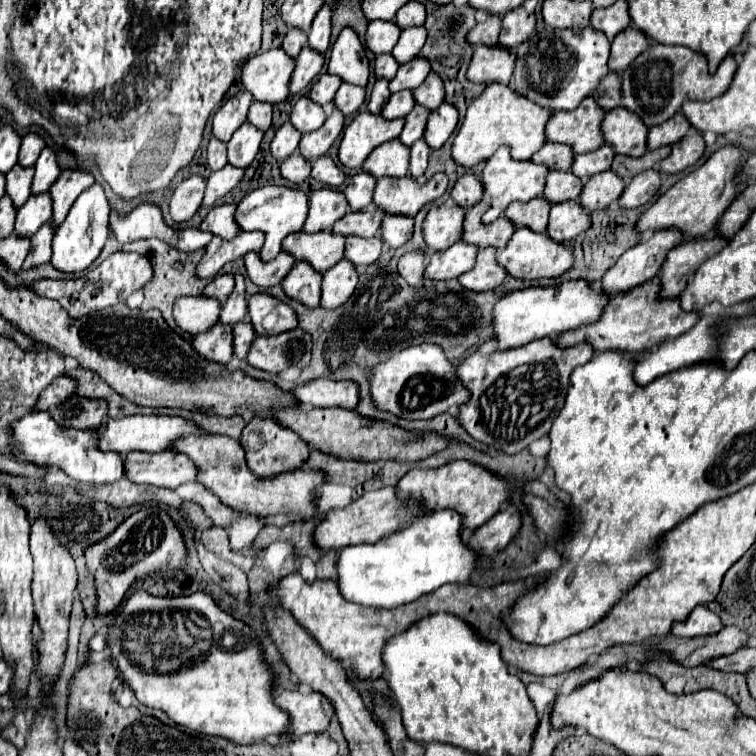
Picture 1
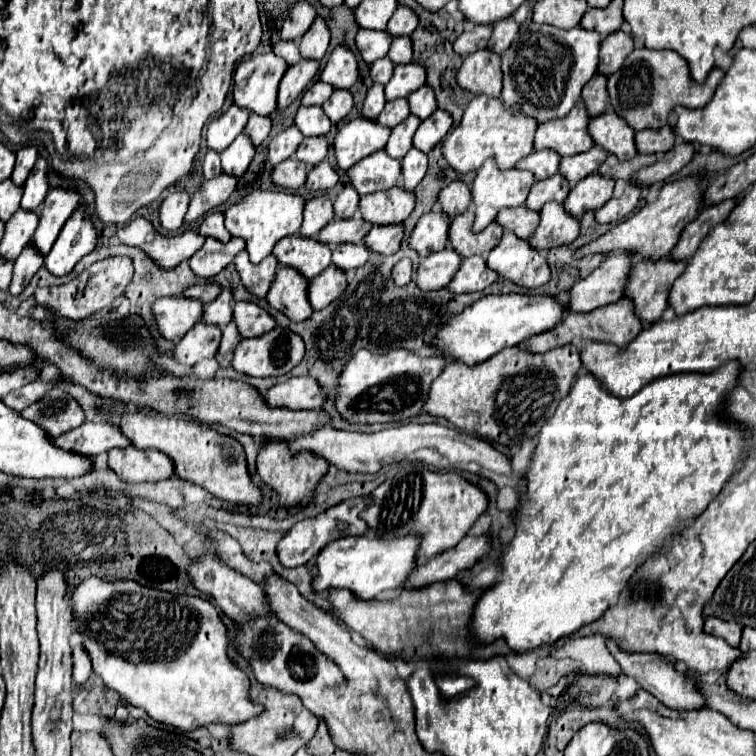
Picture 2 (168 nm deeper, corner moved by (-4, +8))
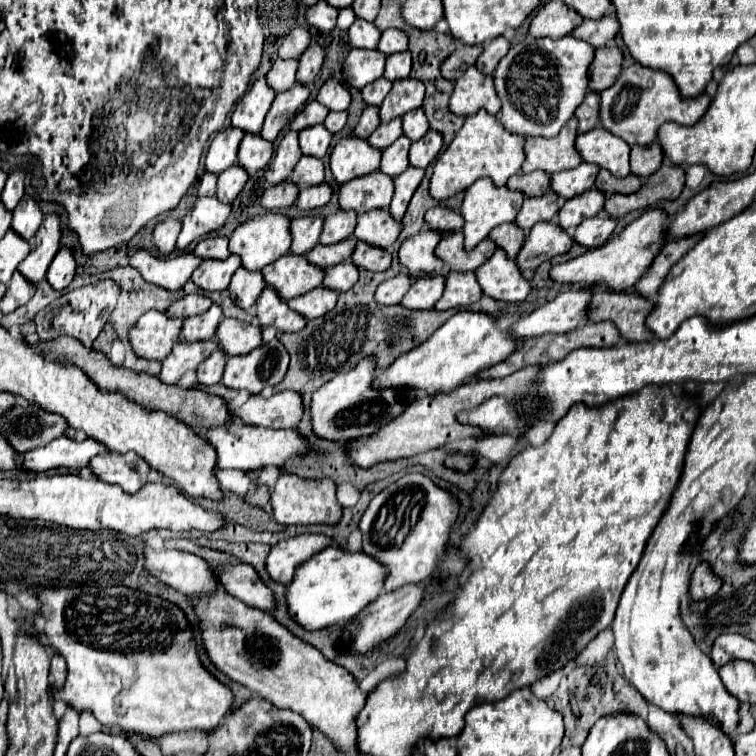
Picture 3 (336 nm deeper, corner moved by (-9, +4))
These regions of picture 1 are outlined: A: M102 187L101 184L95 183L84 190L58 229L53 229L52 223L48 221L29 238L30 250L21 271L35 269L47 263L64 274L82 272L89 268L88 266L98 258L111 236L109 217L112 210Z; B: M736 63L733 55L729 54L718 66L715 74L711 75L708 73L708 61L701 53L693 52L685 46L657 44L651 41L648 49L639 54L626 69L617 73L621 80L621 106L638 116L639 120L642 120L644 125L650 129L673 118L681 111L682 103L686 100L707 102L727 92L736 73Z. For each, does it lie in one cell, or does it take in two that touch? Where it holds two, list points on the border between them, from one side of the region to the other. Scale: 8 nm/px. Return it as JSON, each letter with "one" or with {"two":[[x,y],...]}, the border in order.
{"A":{"two":[[55,229],[53,231],[49,263]]},"B":"one"}

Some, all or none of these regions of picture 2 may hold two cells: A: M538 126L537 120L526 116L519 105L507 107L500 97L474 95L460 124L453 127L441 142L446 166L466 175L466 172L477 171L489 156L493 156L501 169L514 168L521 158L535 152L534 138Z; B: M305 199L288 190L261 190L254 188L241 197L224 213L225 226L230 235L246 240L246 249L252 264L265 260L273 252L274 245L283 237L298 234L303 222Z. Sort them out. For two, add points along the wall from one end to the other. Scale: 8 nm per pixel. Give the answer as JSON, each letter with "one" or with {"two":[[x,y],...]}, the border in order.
{"A":"one","B":"one"}

